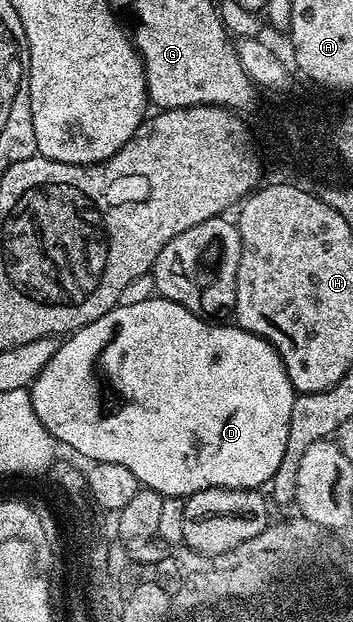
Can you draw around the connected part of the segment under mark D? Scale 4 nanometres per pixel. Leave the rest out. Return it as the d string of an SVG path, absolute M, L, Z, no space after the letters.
M159 296L151 297L140 298L137 302L125 301L106 312L106 316L98 316L98 320L67 335L59 343L53 358L33 379L30 387L38 420L42 420L44 427L52 433L52 437L69 451L77 450L82 457L90 458L93 463L122 464L122 468L130 468L130 472L134 472L141 487L163 494L165 498L185 499L189 494L202 492L206 488L254 490L267 487L274 472L278 472L278 464L282 464L282 456L286 452L286 436L290 432L290 412L297 398L284 362L280 359L280 353L265 338L246 332L241 326L213 324L209 319L182 308L182 304L174 300Z

